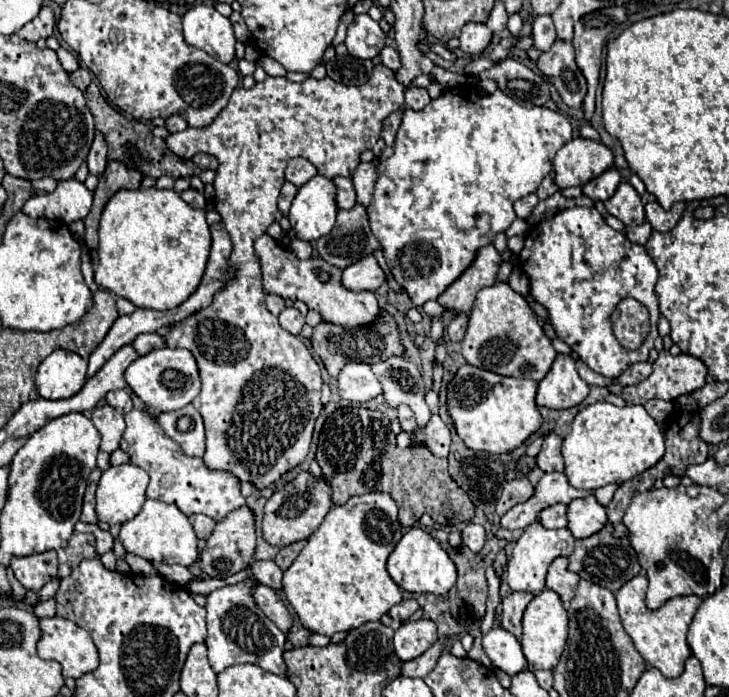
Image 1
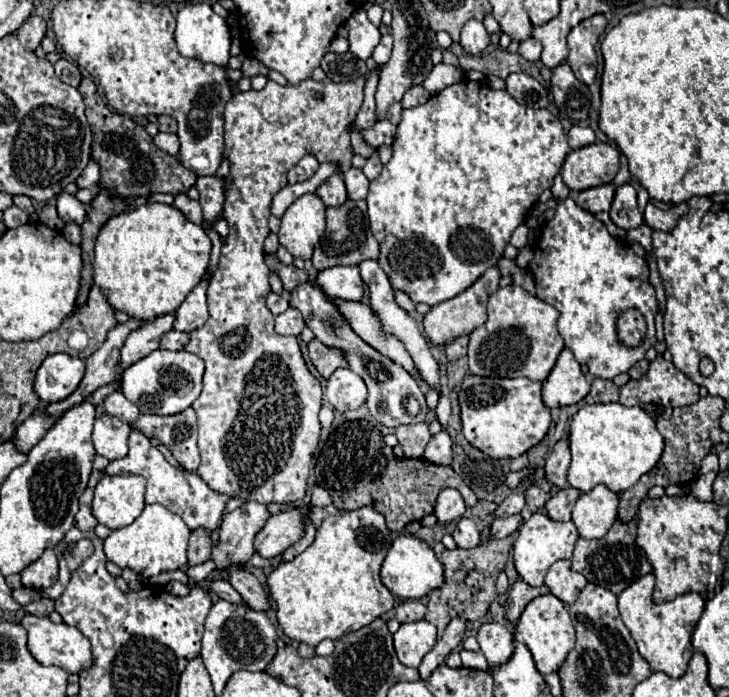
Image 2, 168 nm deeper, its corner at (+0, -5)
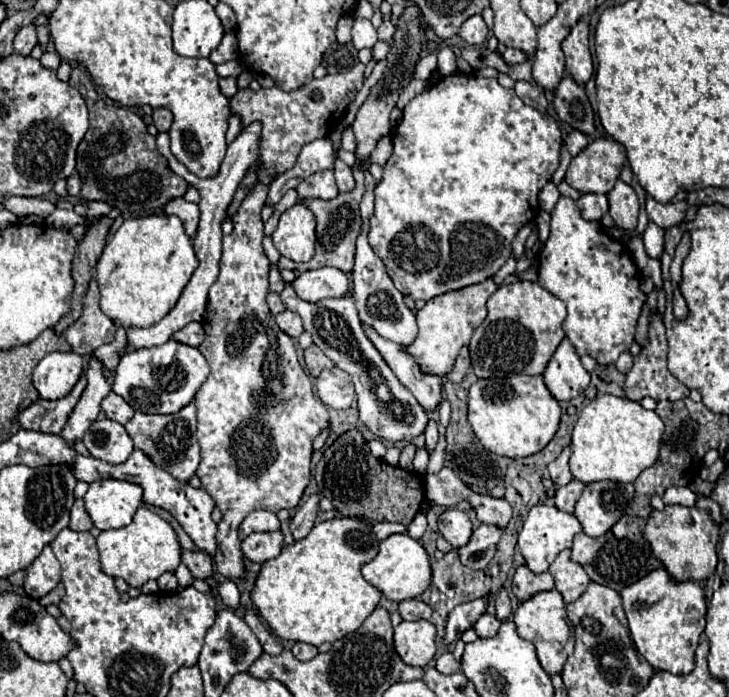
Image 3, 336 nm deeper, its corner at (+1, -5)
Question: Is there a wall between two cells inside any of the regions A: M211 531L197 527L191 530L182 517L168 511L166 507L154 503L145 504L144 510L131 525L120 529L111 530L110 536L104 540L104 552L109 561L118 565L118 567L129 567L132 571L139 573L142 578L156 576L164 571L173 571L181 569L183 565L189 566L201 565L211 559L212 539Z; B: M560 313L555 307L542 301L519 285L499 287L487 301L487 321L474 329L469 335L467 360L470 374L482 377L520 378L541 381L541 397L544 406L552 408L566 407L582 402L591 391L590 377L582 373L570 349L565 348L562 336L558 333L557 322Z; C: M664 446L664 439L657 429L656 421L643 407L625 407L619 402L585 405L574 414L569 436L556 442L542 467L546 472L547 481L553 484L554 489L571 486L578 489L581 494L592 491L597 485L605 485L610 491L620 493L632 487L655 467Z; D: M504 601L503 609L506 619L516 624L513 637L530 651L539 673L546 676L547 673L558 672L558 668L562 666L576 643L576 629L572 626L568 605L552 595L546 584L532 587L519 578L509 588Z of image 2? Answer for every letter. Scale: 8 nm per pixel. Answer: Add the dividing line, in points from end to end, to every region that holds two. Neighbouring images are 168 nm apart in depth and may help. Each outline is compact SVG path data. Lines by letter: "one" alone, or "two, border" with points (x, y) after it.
A: two, border (191, 530), (186, 550), (187, 563)
B: two, border (565, 348), (557, 356), (553, 367), (541, 382)
C: two, border (567, 438), (570, 461), (566, 471), (566, 479), (569, 485)
D: two, border (549, 592), (536, 596), (523, 609), (516, 624)

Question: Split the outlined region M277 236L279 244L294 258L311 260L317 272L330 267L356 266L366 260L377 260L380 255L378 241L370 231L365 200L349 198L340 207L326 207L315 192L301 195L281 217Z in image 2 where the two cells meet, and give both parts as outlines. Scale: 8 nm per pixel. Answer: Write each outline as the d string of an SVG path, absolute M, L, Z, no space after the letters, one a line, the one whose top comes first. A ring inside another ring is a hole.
M314 192L301 195L284 212L277 236L294 258L311 260L315 245L326 232L326 208Z
M346 200L340 207L326 208L326 232L315 245L311 258L313 269L317 272L330 267L356 266L366 260L377 260L380 255L378 241L370 231L370 222L367 215L365 200Z

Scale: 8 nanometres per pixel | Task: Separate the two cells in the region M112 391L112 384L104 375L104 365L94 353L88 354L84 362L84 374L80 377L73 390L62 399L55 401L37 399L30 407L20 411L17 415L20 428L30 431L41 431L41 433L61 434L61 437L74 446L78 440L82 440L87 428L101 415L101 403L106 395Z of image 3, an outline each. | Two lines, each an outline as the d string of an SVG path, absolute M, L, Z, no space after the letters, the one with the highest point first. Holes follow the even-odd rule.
M94 353L85 357L84 375L87 381L85 390L60 433L71 446L74 446L78 440L82 440L87 428L98 420L102 412L101 403L104 397L112 391L112 384L104 375L104 365Z
M83 374L73 390L62 399L55 401L37 399L30 407L20 411L17 415L20 428L41 433L60 434L66 426L69 416L81 398L87 384Z

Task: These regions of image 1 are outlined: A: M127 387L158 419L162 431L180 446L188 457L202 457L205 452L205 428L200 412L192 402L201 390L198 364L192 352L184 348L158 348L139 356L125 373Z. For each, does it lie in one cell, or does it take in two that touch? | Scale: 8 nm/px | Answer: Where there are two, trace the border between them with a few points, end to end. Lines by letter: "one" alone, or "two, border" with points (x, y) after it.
A: two, border (191, 403), (175, 410), (161, 411), (155, 415)

